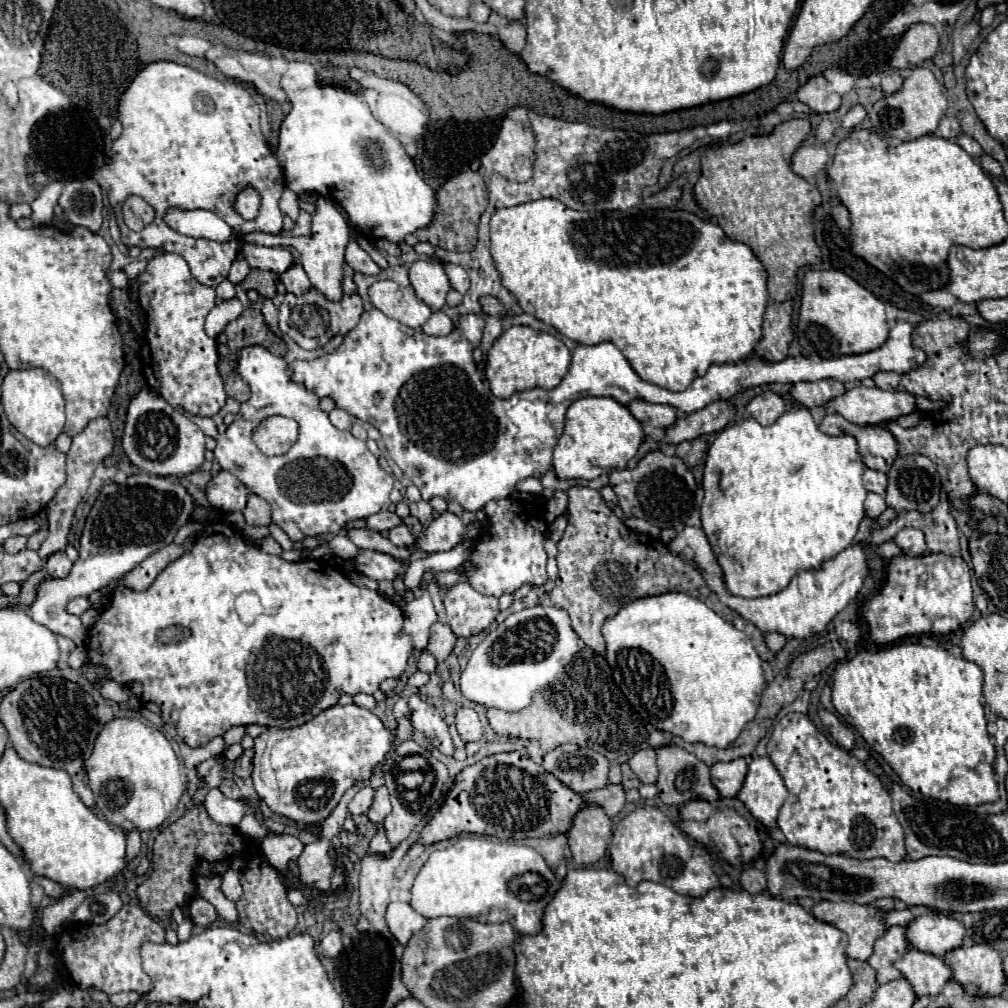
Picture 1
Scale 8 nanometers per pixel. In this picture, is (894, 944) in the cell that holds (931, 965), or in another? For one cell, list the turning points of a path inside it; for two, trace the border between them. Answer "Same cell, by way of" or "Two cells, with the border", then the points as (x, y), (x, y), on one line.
Two cells, with the border (902, 977), (901, 972), (893, 966), (893, 962), (896, 962), (904, 953), (907, 953), (910, 947)

